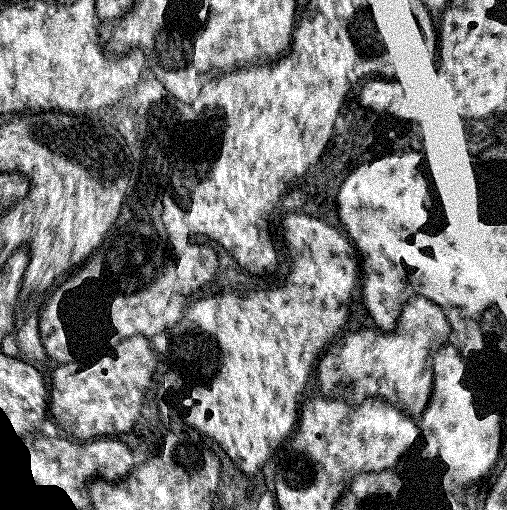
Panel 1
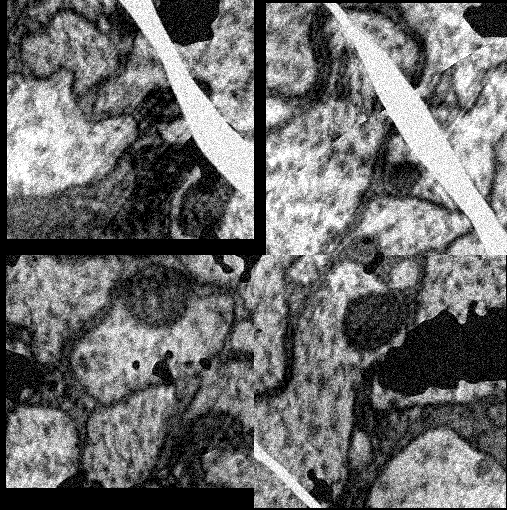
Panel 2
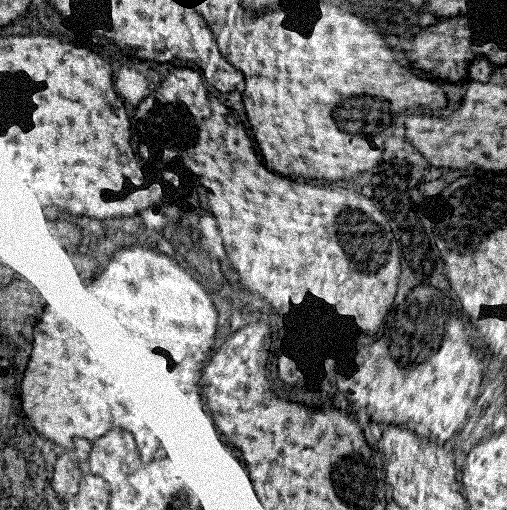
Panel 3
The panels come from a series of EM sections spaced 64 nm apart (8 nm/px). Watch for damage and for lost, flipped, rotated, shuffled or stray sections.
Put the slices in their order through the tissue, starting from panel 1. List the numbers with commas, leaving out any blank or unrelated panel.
1, 3, 2

